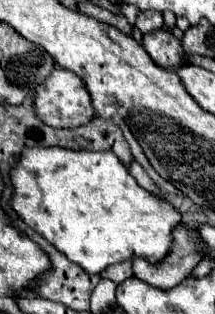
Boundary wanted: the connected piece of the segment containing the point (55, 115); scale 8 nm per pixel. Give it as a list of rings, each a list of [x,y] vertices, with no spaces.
[[[56,66],[52,70],[52,74],[38,86],[38,92],[36,92],[36,114],[48,126],[54,126],[54,128],[76,128],[76,126],[82,126],[82,124],[92,120],[94,106],[92,106],[92,98],[88,94],[82,78],[78,78],[78,74],[62,68],[62,66]]]

